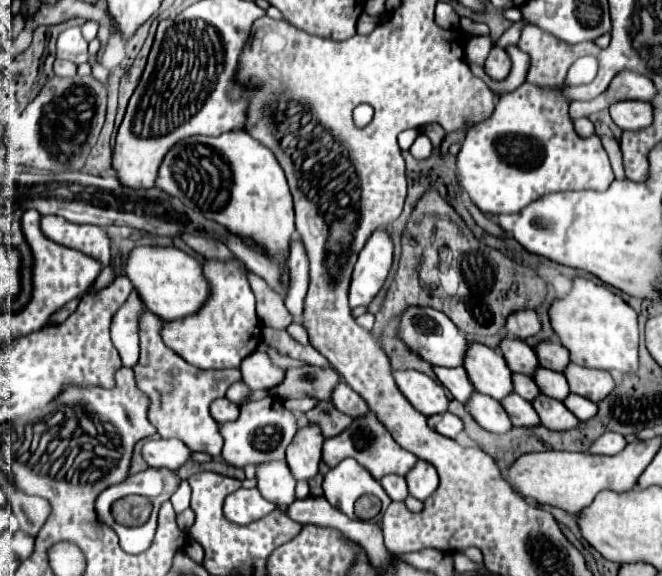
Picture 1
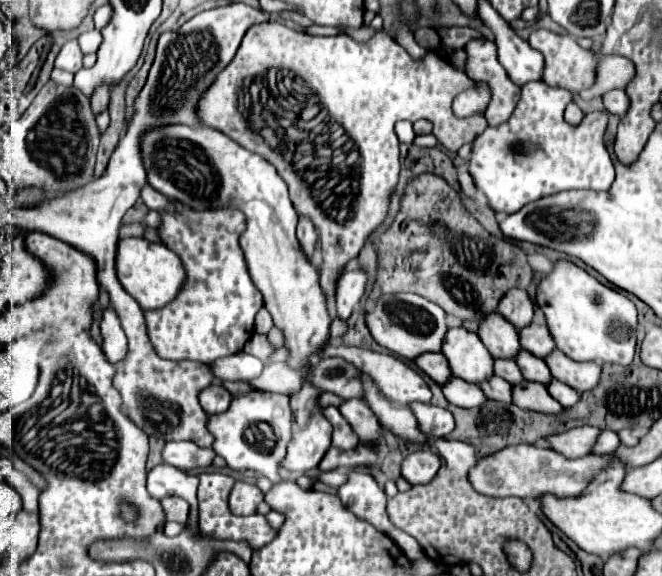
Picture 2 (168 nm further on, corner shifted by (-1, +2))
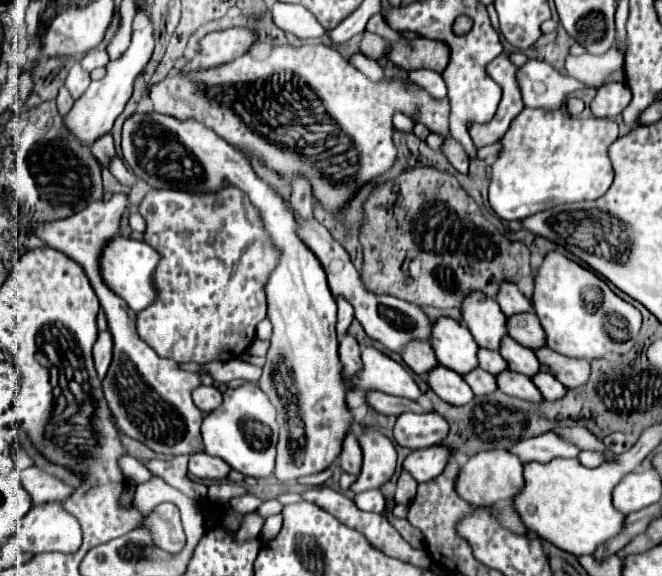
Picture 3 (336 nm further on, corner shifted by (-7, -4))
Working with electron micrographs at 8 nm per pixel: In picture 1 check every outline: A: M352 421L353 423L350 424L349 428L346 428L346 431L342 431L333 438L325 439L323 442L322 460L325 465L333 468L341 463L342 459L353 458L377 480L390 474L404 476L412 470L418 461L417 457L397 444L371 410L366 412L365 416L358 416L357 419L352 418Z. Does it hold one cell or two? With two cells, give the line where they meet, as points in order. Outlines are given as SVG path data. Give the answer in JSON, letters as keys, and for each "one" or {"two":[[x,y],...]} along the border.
{"A":"one"}

